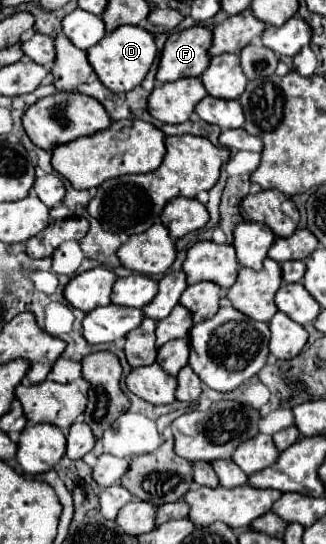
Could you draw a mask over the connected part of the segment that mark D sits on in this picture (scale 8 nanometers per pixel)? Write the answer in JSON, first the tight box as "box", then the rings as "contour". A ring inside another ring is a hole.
{"box":[87,26,157,94],"contour":[[[119,26],[117,30],[107,34],[99,44],[89,48],[87,56],[89,56],[89,64],[93,66],[99,80],[111,92],[121,94],[121,92],[133,90],[135,86],[139,86],[143,82],[151,64],[157,58],[157,46],[155,46],[155,40],[153,40],[151,32],[147,32],[139,26]]]}

